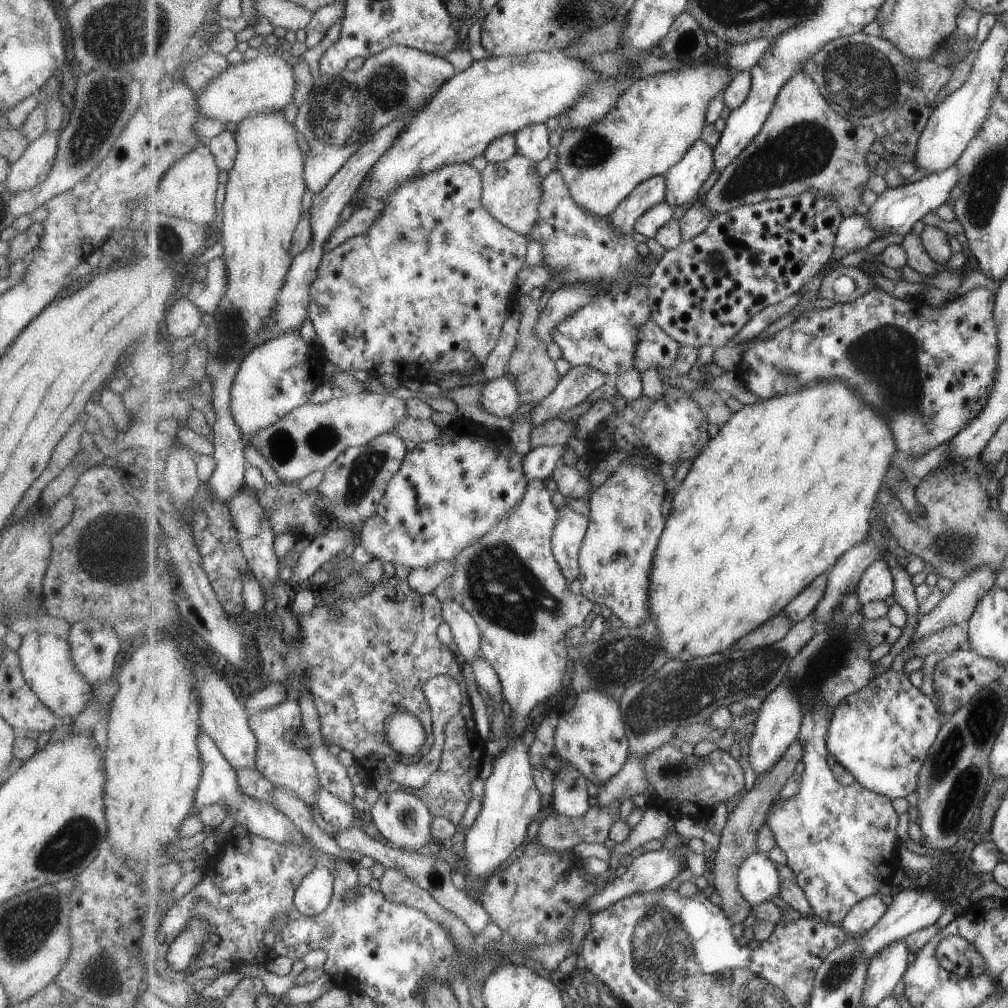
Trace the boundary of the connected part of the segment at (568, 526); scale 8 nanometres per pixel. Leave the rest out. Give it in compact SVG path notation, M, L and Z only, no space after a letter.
M588 497L568 498L559 508L559 520L554 528L553 548L563 574L569 582L580 578L580 551L590 523L591 503Z

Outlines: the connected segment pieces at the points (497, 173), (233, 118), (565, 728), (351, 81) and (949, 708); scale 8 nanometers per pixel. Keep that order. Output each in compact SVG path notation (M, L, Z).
M515 153L509 160L500 163L488 163L482 170L482 203L486 209L506 227L525 235L538 224L539 207L544 198L543 181L537 170L537 161L525 155Z
M275 50L253 60L231 63L225 72L210 80L205 90L197 96L199 119L216 118L224 124L238 124L249 115L282 111L291 102L296 89L294 68L285 61L286 55Z
M599 690L578 694L574 707L560 714L553 752L559 760L575 765L599 788L605 787L630 758L630 738L620 702Z
M393 45L380 53L364 59L360 69L339 72L338 75L321 75L314 81L310 92L311 98L298 108L294 126L299 130L309 144L310 150L306 155L305 180L306 187L315 196L320 193L331 179L345 167L350 156L353 156L371 137L384 126L399 117L406 117L415 109L433 99L438 90L457 74L455 66L440 57L405 45Z
M969 648L952 650L950 655L936 663L932 674L935 688L934 700L939 712L945 716L945 719L949 719L949 716L953 715L963 704L969 703L983 687L993 684L997 676L999 676L997 661L989 660Z

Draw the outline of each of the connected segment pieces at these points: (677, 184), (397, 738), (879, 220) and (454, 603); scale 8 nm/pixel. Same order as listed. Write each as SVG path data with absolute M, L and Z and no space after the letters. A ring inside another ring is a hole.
M699 139L687 151L683 160L666 172L666 201L675 207L683 204L693 206L691 202L699 200L697 194L705 180L711 176L714 166L714 148L707 141Z
M399 709L386 720L386 739L399 754L415 756L421 752L427 734L421 720L407 709Z
M953 164L951 168L943 172L927 175L920 181L905 186L901 185L878 195L876 201L869 206L869 212L866 216L871 221L872 227L875 227L880 234L880 237L885 237L888 234L906 236L911 232L911 228L915 226L915 222L930 219L933 212L941 204L947 202L947 198L951 194L951 188L958 183L958 180L958 168Z
M455 598L447 599L442 604L444 620L447 621L454 632L454 642L458 653L465 658L465 662L472 662L481 655L482 632L472 613Z

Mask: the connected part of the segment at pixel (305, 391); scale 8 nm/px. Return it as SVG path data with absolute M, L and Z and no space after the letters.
M297 332L267 341L245 356L236 374L230 406L243 436L266 429L309 402L313 392L325 382L327 360L324 355L316 344L307 344Z

